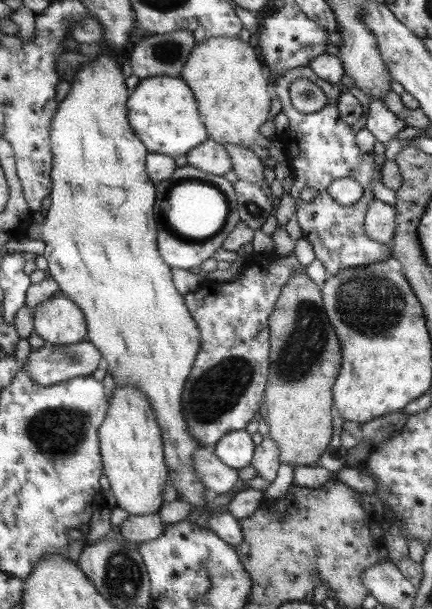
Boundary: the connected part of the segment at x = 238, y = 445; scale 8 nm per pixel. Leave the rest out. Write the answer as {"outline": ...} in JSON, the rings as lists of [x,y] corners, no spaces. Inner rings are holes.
{"outline":[[[246,430],[231,431],[224,434],[214,445],[214,454],[228,467],[240,469],[246,467],[252,459],[252,441]]]}

